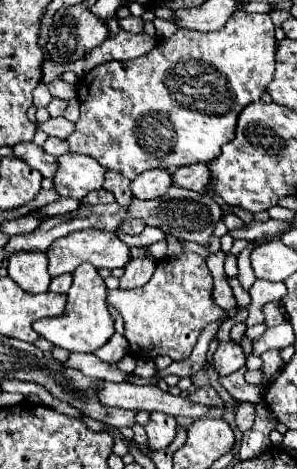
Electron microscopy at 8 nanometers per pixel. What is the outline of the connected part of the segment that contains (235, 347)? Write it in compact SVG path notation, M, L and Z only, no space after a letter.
M224 342L214 352L214 370L218 372L218 376L228 376L238 368L242 368L244 364L246 364L246 358L242 354L240 344L236 342Z

